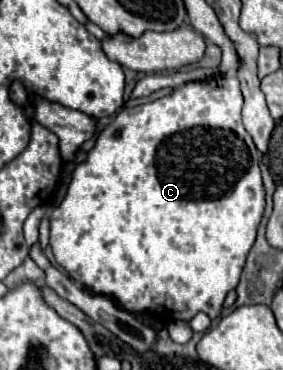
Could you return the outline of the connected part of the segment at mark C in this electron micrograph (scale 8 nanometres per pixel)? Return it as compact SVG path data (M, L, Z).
M225 74L221 77L213 77L209 81L195 81L179 87L175 93L145 103L137 107L125 107L121 109L113 123L101 131L97 137L95 147L89 151L87 161L77 165L73 171L73 179L69 183L67 195L61 201L61 205L49 215L49 229L51 237L49 243L53 247L53 255L57 263L83 287L97 295L109 295L113 297L125 311L139 313L139 311L153 311L167 321L181 319L189 321L197 311L207 313L211 319L215 319L221 313L221 305L225 295L237 287L241 269L245 265L245 257L249 253L249 247L253 245L253 239L257 235L257 225L263 217L265 209L265 191L261 183L261 171L259 171L259 159L261 153L255 149L249 133L245 131L241 121L241 109L244 98L240 91L240 83L237 76Z

